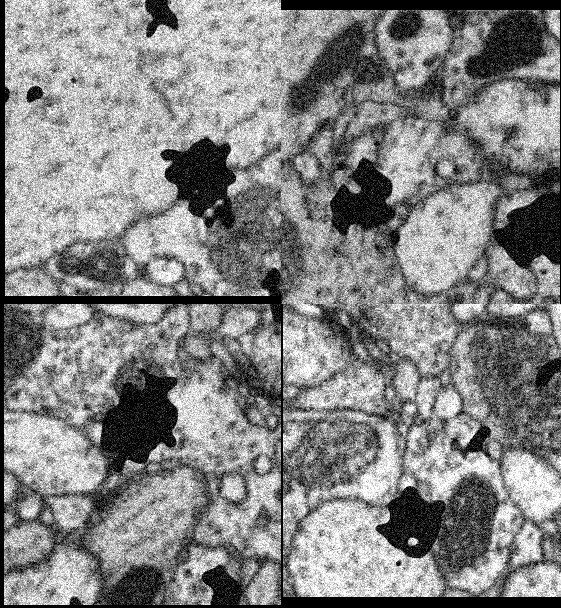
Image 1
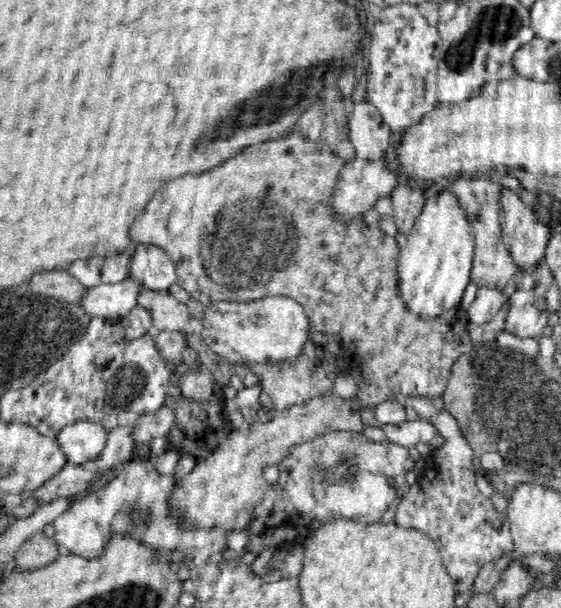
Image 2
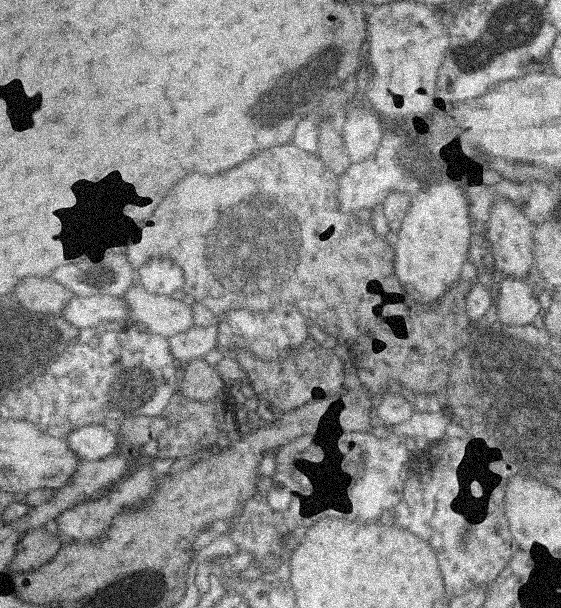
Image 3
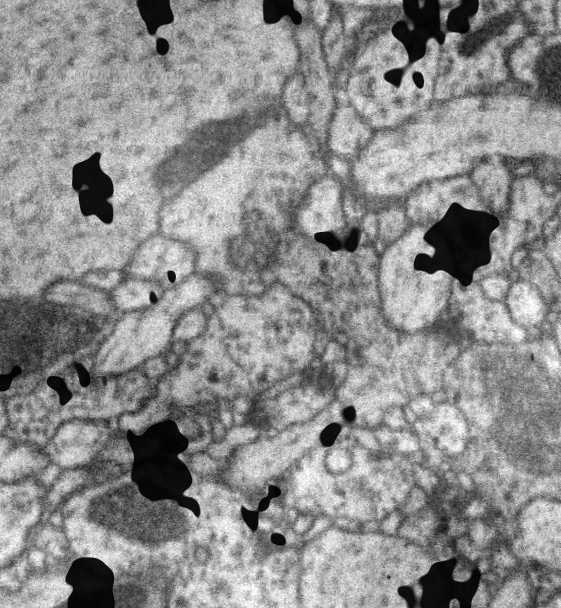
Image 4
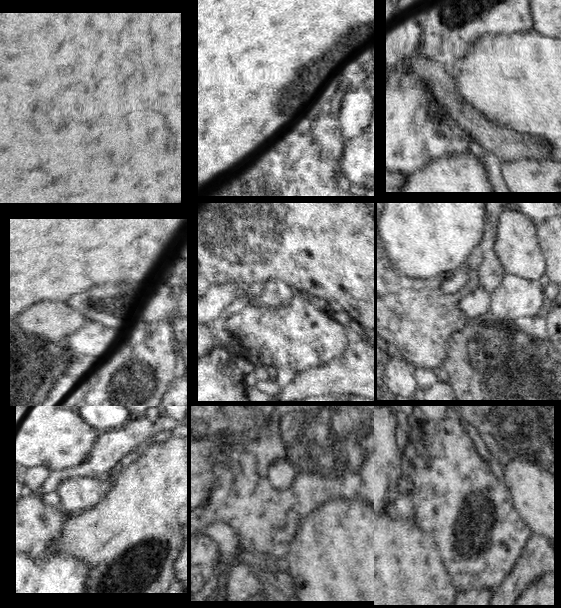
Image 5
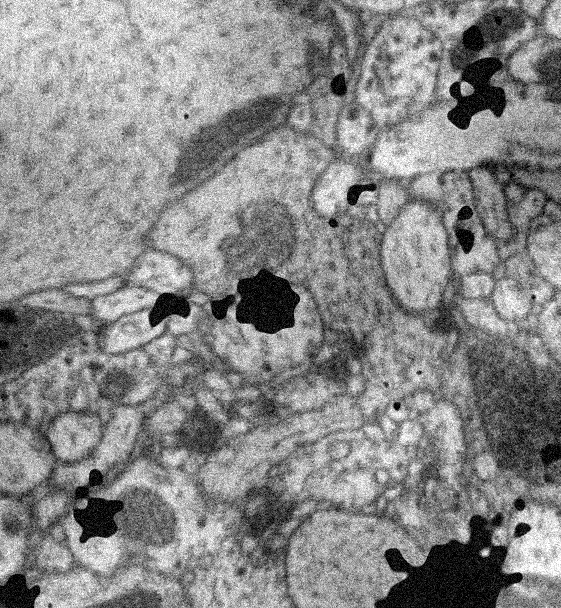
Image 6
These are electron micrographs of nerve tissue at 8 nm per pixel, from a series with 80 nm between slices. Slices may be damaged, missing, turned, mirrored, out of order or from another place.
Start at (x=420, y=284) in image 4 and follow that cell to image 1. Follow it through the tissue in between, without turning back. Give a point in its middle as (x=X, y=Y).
(x=443, y=236)

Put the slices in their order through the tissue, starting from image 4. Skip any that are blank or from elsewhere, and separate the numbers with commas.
4, 6, 2, 3, 5, 1

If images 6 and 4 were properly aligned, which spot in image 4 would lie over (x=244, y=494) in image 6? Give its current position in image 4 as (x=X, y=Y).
(x=247, y=496)

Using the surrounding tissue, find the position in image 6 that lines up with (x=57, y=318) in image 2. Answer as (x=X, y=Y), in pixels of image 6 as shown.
(x=41, y=325)

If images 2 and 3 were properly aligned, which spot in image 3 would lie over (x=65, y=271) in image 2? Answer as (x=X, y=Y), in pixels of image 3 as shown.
(x=60, y=281)

